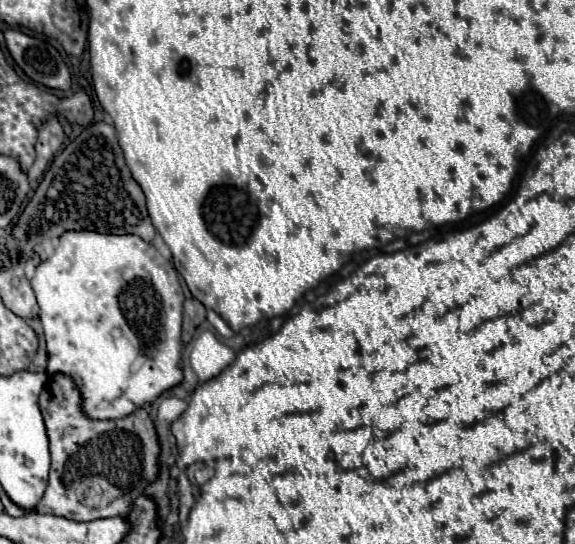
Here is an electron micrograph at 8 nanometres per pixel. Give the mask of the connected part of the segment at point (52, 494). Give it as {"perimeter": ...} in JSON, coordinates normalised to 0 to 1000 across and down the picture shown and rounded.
{"perimeter":[[[115,686],[83,693],[70,722],[70,752],[87,807],[90,862],[83,899],[63,936],[132,958],[219,947],[233,917],[275,873],[271,844],[278,822],[254,752],[243,748],[212,770],[157,770],[143,752],[139,715]]]}

